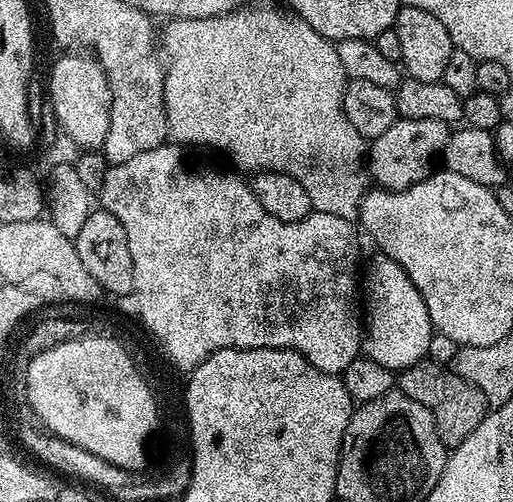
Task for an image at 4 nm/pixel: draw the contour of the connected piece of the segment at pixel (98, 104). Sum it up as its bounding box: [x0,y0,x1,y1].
[48,53,111,152]

